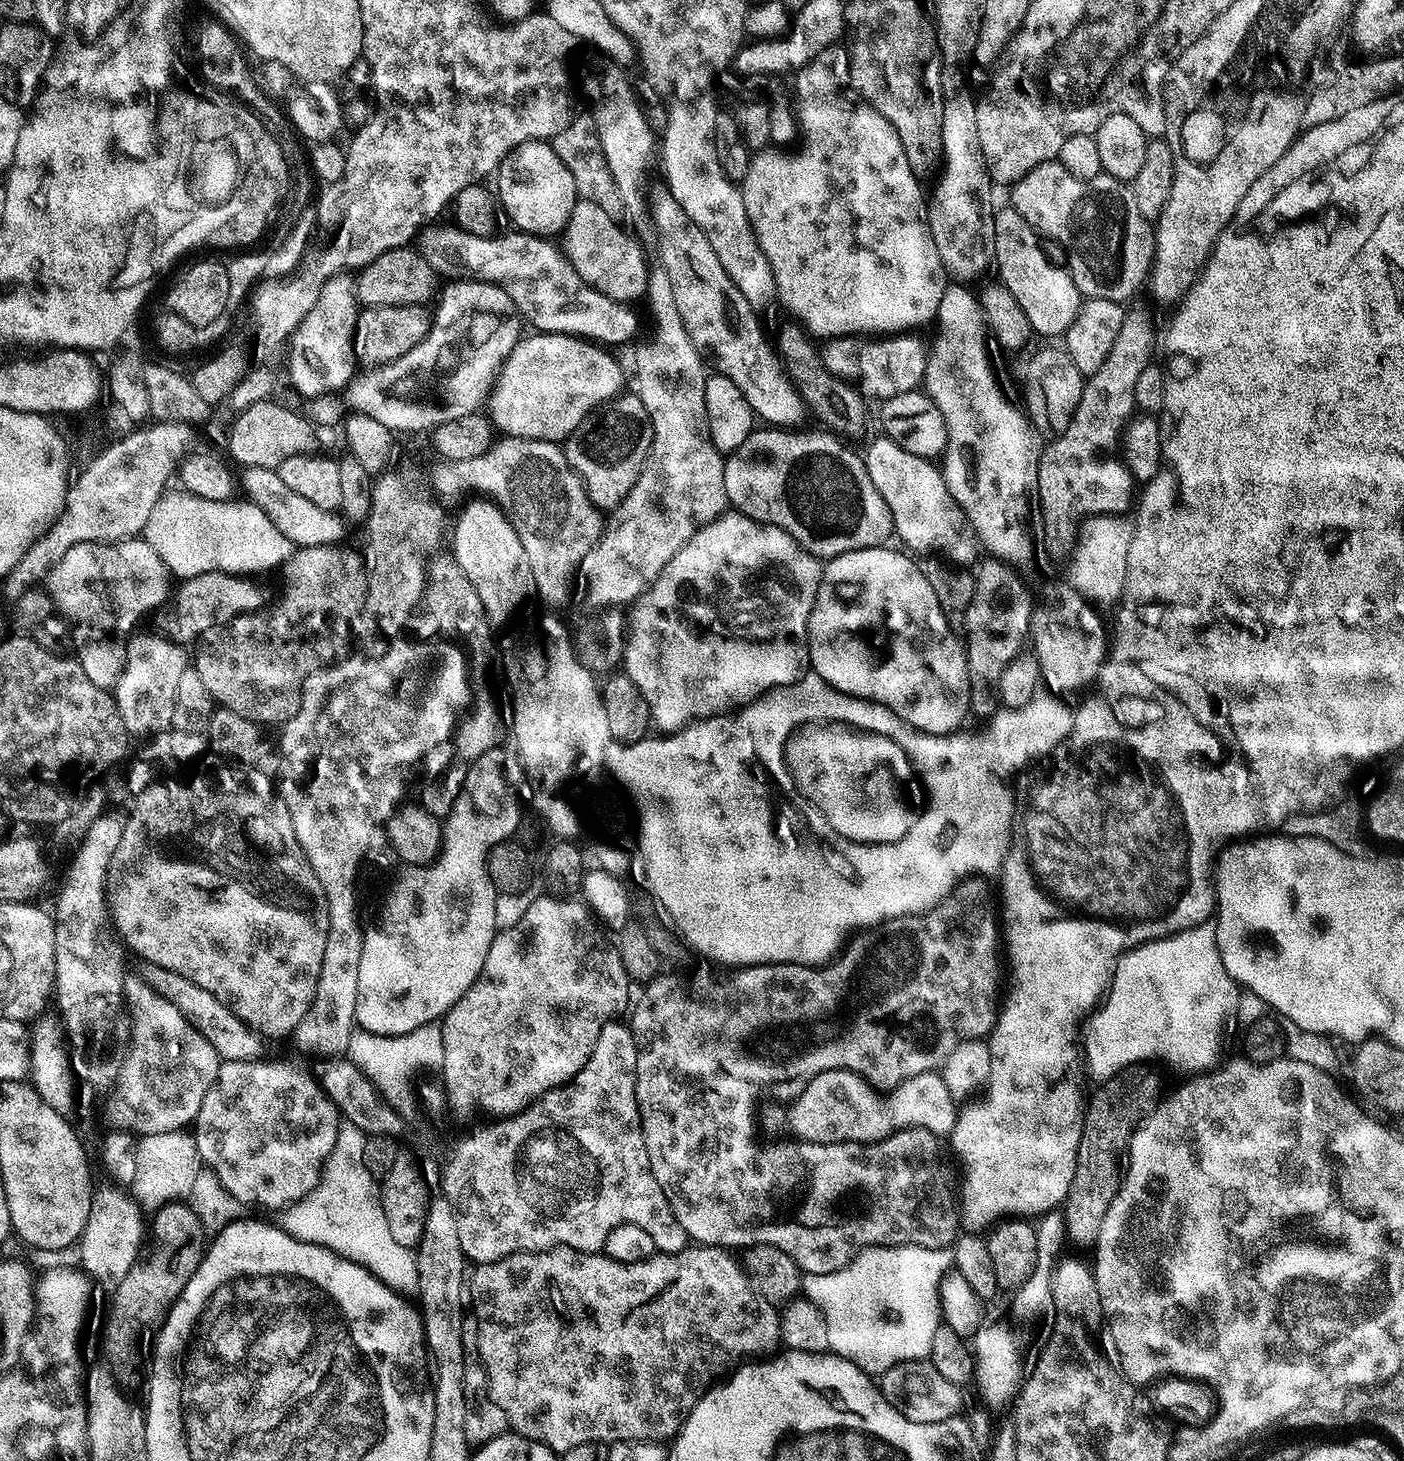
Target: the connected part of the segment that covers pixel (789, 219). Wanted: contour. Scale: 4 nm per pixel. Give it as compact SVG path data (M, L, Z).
M833 46L822 50L812 61L800 68L795 76L794 113L802 140L804 136L804 145L801 146L800 153L797 156L783 156L780 153L783 151L780 150L757 151L752 156L752 165L748 167L748 172L739 185L742 202L746 206L746 214L750 218L750 226L754 230L758 246L762 254L766 254L766 262L770 262L770 270L774 270L779 303L782 302L788 307L788 312L792 315L789 317L795 318L813 337L820 336L819 338L857 334L871 334L876 338L885 338L893 334L908 334L913 330L920 330L916 328L922 327L923 324L931 325L936 319L938 302L941 302L942 294L949 286L950 279L939 260L938 249L926 219L926 194L924 198L924 192L916 181L917 173L906 158L906 150L894 126L879 112L863 102L857 103L850 95L847 47Z

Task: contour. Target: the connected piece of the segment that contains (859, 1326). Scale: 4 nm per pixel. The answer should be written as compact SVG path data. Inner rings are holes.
M895 1244L889 1248L862 1248L844 1268L830 1274L805 1275L803 1295L820 1309L828 1327L828 1346L835 1355L869 1374L882 1374L890 1366L907 1360L924 1362L930 1354L930 1338L942 1323L939 1286L945 1273L953 1267L952 1250L923 1248L917 1244Z

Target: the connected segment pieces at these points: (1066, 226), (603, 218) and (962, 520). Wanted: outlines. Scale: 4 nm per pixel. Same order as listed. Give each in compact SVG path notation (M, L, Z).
M1047 160L1038 166L1034 166L1034 170L1030 170L1030 174L1026 174L1022 179L1011 185L1012 200L1010 206L1014 210L1018 210L1018 214L1022 214L1022 218L1026 218L1026 222L1041 237L1049 236L1052 240L1057 240L1062 247L1068 251L1068 261L1066 267L1072 273L1072 281L1074 286L1080 291L1081 297L1093 300L1094 298L1106 298L1107 300L1119 300L1128 302L1128 299L1139 290L1145 287L1146 281L1149 279L1152 270L1152 257L1156 254L1156 233L1153 225L1146 218L1142 218L1142 214L1138 210L1138 202L1134 202L1134 194L1131 187L1127 183L1114 179L1113 176L1101 174L1092 180L1083 180L1082 178L1074 178L1074 174L1070 174L1070 170L1066 170L1056 160Z
M577 199L568 225L562 233L562 251L578 274L581 285L609 296L611 300L633 302L639 296L641 299L648 291L650 264L644 261L644 252L639 248L641 245L616 224L619 223L613 216L606 214L602 206L589 200Z
M877 436L868 452L863 453L864 465L870 478L874 478L874 486L878 486L878 494L882 494L886 506L890 506L895 535L900 535L901 542L905 544L901 545L913 553L935 554L953 566L975 565L982 545L976 539L976 531L968 516L958 506L954 494L950 494L943 471L933 461L902 450L902 446L889 436Z

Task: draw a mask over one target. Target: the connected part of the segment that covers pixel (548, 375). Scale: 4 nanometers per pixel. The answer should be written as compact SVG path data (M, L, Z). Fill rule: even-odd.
M560 332L525 335L506 358L496 375L486 401L486 412L493 425L504 436L521 436L523 439L563 442L595 408L621 393L624 372L611 356L611 351L578 336L564 336Z

